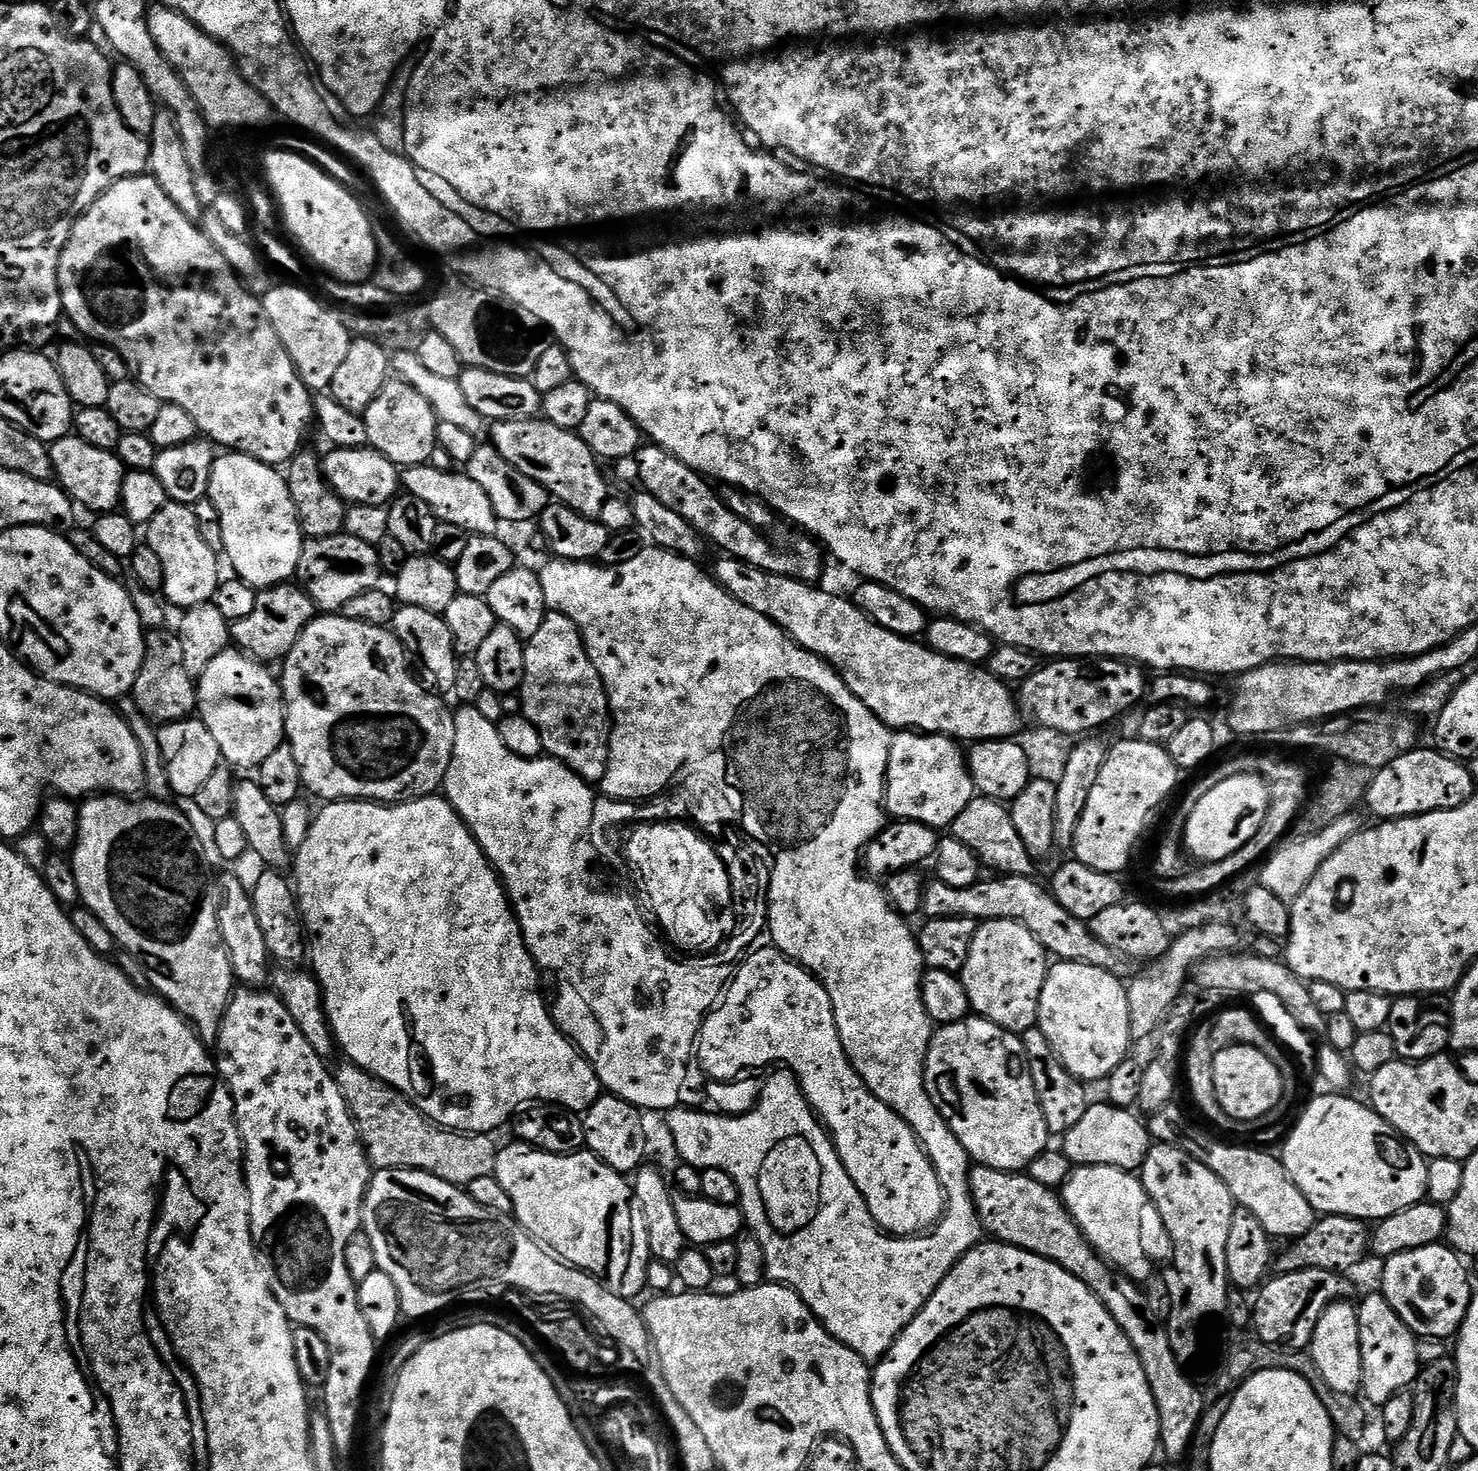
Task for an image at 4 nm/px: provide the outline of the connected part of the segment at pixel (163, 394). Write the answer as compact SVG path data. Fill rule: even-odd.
M150 174L131 176L119 180L114 186L107 188L85 212L80 215L74 230L60 256L60 297L64 303L63 315L72 322L77 333L82 337L89 336L92 342L110 344L118 349L129 369L138 377L139 384L150 394L157 396L165 404L182 406L190 418L194 418L197 433L203 434L213 444L224 450L242 452L245 456L253 456L258 462L275 465L276 452L295 454L305 447L304 435L308 427L313 427L313 393L304 385L290 354L282 346L272 323L264 315L264 305L243 288L241 277L232 271L226 258L214 246L207 231L197 221L186 218L174 202L166 195L166 190L158 186L158 182Z

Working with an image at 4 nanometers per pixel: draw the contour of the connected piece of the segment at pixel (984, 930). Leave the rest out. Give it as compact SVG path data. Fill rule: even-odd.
M985 920L974 934L974 942L970 946L970 958L966 958L966 966L959 972L960 980L966 986L966 994L972 1003L972 1012L977 1017L1002 1026L1007 1032L1023 1034L1027 1028L1035 1028L1040 1015L1040 995L1044 980L1048 977L1050 967L1049 953L1022 926L1013 920Z

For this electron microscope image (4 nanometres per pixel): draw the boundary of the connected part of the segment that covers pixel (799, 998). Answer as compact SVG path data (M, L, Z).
M769 946L766 950L750 951L743 957L742 963L735 969L732 983L728 985L722 999L719 1001L718 1007L709 1012L708 1016L702 1021L705 1025L703 1039L703 1063L704 1068L714 1076L729 1077L733 1081L737 1079L748 1067L760 1068L763 1064L785 1064L791 1075L798 1081L799 1091L802 1093L805 1101L817 1112L819 1123L823 1124L836 1152L840 1156L842 1166L846 1166L846 1174L850 1174L850 1178L854 1182L854 1186L858 1186L858 1194L862 1194L862 1198L866 1202L866 1206L870 1210L873 1220L877 1226L888 1233L890 1236L906 1237L906 1236L928 1236L935 1231L939 1231L947 1220L948 1204L952 1204L952 1200L948 1200L948 1187L944 1185L942 1173L936 1169L936 1162L928 1156L920 1140L914 1134L914 1130L901 1118L897 1112L890 1110L890 1106L886 1106L886 1102L882 1102L874 1093L866 1086L866 1082L862 1082L862 1078L854 1070L854 1066L850 1062L850 1058L846 1054L846 1050L842 1046L842 1038L838 1034L838 1026L840 1023L834 1018L834 1006L830 1002L830 994L820 985L820 981L808 972L801 964L796 964L793 960L783 956L774 946Z

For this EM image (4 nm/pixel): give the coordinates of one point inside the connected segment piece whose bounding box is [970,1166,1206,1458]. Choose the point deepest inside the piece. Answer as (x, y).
(1015, 1210)

